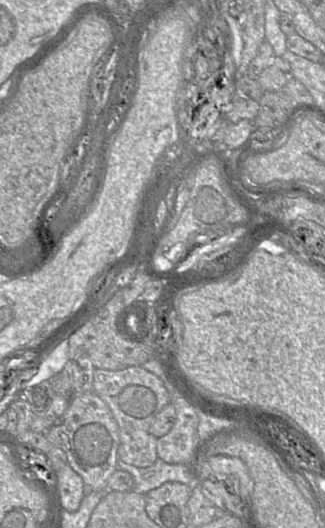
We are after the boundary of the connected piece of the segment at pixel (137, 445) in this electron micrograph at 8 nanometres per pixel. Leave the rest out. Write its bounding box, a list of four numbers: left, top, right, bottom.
[93,366,170,468]

